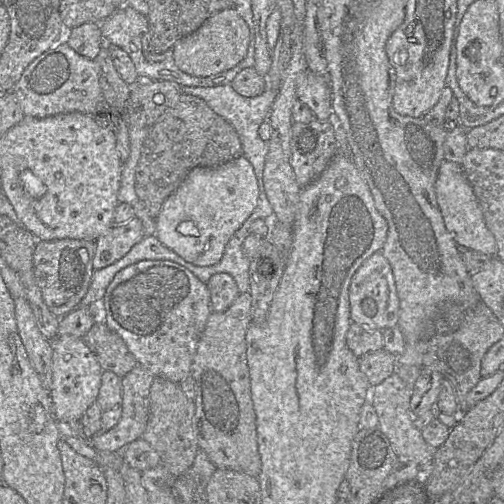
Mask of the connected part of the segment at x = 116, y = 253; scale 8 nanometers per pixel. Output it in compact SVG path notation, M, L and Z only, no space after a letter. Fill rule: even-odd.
M136 216L127 223L111 226L96 239L94 271L107 267L124 257L144 237L142 222Z

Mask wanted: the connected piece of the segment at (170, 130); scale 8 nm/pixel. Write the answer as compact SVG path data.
M182 93L176 106L167 110L149 128L148 135L142 146L138 166L136 167L136 193L145 204L150 216L156 220L165 200L177 190L193 168L217 167L240 156L243 156L242 144L233 126L215 113L203 99Z

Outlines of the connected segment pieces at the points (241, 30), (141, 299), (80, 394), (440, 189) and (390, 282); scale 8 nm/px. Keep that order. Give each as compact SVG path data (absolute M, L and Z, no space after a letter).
M228 8L209 17L198 30L179 40L172 50L175 64L181 71L192 76L206 77L235 67L247 55L249 44L250 29L247 22L235 8Z
M142 260L121 269L115 274L113 280L106 289L102 302L106 311L104 323L124 340L139 366L148 371L154 377L163 377L174 383L180 383L190 374L198 341L206 326L208 317L213 312L207 283L200 281L191 271L176 262L170 260Z
M61 335L53 340L50 398L56 420L79 424L85 411L96 402L103 369L82 338Z
M443 160L435 183L435 193L445 226L457 244L462 249L496 256L495 237L486 226L482 209L461 165Z
M381 251L372 254L354 273L349 287L351 322L366 329L384 330L398 324L399 299L393 270Z

